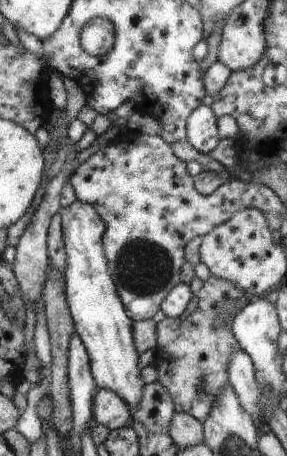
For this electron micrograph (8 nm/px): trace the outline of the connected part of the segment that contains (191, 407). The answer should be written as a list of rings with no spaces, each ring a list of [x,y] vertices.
[[[210,276],[206,282],[196,284],[193,295],[194,305],[190,311],[177,319],[166,317],[163,321],[156,323],[158,343],[152,364],[158,374],[157,381],[166,387],[175,408],[180,413],[194,415],[196,419],[204,423],[209,418],[210,410],[213,409],[214,402],[218,400],[219,393],[222,393],[222,388],[229,383],[227,367],[231,353],[235,349],[241,349],[232,333],[230,324],[221,325],[216,320],[216,316],[221,309],[232,307],[234,300],[243,294],[242,290],[232,282]]]

